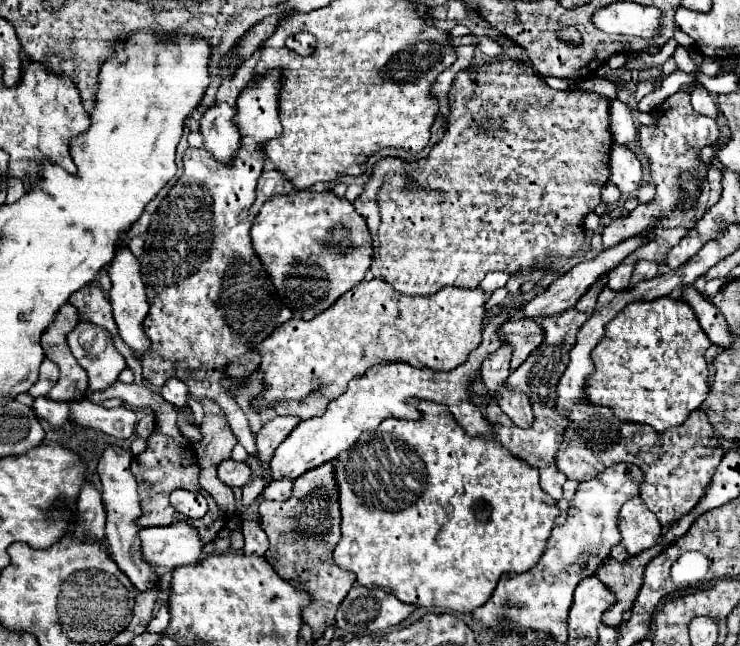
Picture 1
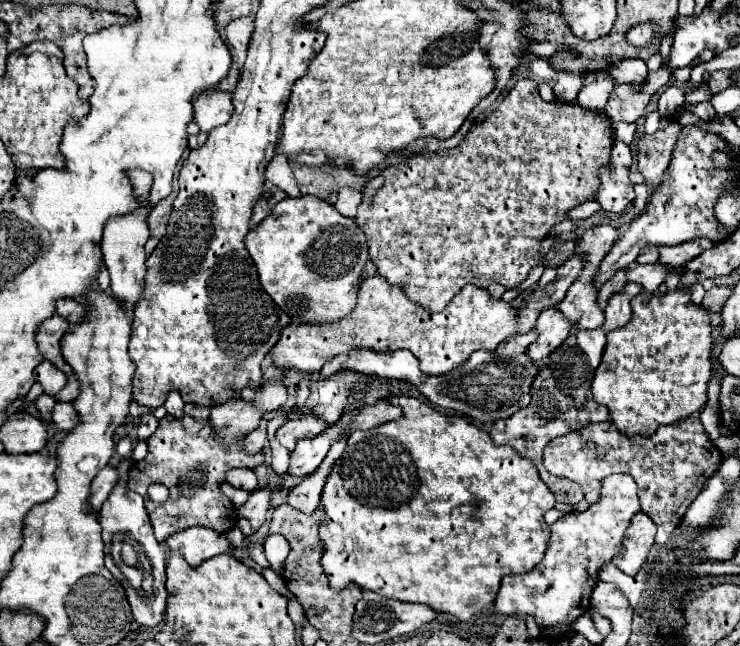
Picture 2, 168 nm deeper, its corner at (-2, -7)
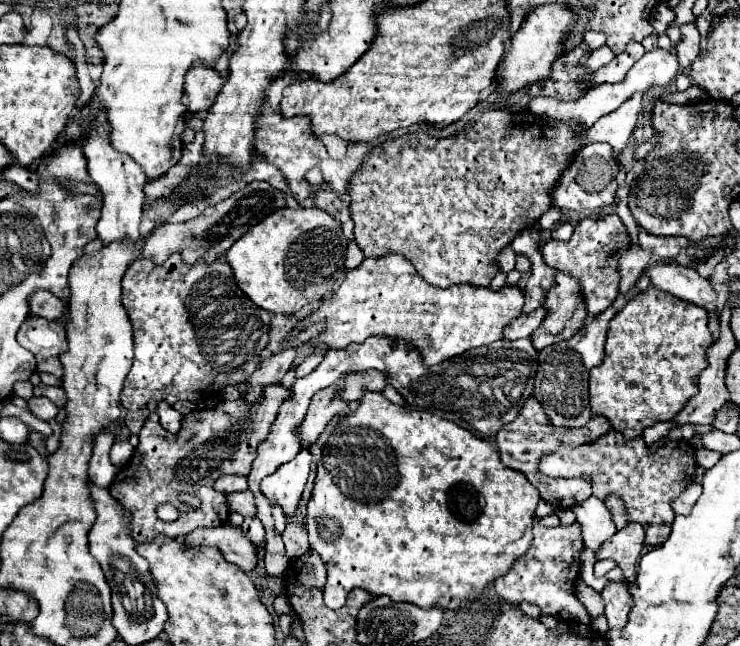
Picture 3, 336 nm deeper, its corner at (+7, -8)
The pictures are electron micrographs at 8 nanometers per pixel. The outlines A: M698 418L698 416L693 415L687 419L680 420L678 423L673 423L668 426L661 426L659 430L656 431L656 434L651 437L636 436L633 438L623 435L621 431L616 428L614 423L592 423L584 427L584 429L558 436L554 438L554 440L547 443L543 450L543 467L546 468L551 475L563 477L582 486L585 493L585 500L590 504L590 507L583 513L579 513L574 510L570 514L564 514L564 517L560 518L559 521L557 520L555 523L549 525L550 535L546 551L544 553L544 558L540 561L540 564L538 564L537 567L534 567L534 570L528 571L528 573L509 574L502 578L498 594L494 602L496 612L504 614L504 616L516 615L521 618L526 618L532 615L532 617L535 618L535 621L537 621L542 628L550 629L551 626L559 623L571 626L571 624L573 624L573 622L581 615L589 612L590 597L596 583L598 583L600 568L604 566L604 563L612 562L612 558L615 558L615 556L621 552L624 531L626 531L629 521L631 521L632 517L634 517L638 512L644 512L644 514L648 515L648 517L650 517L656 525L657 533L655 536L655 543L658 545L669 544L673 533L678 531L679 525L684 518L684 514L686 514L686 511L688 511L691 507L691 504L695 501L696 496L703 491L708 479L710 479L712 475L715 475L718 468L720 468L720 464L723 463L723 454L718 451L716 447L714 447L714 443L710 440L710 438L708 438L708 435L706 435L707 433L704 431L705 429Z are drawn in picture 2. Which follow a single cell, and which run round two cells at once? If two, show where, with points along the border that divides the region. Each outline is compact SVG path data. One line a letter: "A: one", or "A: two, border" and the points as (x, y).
A: two, border (590, 504), (598, 498), (600, 483), (609, 474), (626, 473), (635, 482), (641, 511)

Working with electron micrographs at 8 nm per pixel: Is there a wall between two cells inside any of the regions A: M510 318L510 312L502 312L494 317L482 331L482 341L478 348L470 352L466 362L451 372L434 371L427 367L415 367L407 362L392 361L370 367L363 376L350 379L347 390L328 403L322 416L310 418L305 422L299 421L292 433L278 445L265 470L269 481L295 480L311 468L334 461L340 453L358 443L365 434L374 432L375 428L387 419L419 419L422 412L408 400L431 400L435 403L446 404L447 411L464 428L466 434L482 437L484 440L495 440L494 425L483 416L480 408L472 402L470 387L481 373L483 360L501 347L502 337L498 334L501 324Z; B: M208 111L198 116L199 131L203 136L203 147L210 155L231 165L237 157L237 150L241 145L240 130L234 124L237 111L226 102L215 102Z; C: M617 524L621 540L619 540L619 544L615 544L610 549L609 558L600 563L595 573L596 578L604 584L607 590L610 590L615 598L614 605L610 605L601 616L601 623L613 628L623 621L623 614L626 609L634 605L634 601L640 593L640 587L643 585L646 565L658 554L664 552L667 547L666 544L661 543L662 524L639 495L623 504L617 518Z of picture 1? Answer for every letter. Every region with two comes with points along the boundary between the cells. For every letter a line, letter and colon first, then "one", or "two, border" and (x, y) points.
A: one
B: one
C: two, border (660, 543), (631, 555), (623, 562), (619, 562), (611, 556), (609, 557)

